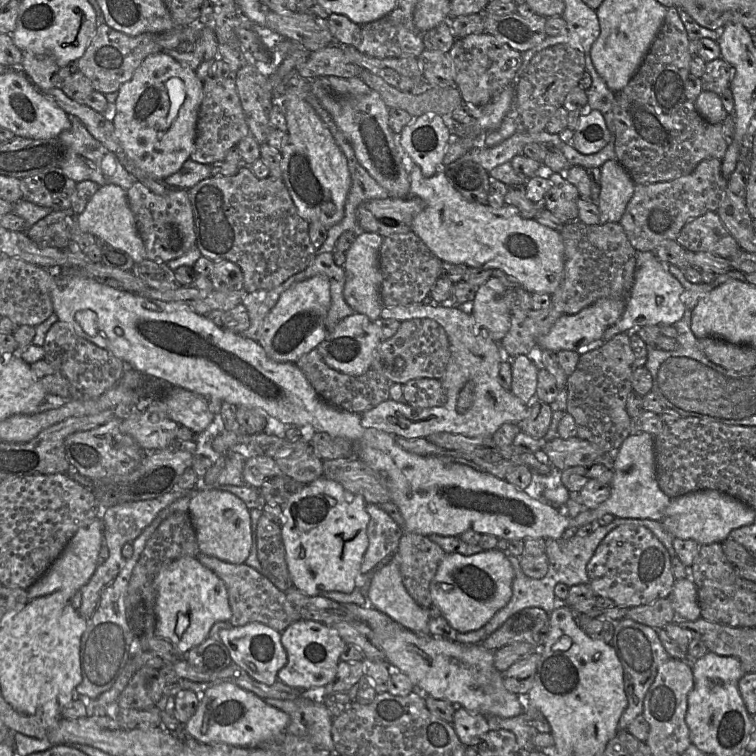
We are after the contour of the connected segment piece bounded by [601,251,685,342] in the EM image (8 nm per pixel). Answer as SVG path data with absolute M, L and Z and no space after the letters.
M639 252L637 256L634 283L626 299L620 318L603 334L602 342L607 342L618 333L632 332L645 325L673 325L685 313L682 301L684 291L681 283L670 273L668 265L662 262L654 252Z

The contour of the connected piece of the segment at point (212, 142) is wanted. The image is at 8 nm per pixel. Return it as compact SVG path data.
M211 77L203 81L203 99L200 105L194 149L190 160L207 165L222 163L228 151L250 133L234 78Z

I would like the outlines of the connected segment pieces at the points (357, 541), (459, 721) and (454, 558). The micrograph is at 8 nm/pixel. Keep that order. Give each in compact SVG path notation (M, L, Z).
M321 477L303 485L297 493L281 505L282 539L292 587L308 596L318 596L327 592L351 593L354 591L355 580L368 547L369 515L365 509L366 504L363 497L354 496L340 484Z
M456 707L451 724L465 746L477 746L490 730L486 717L463 707Z
M499 549L484 550L470 556L458 553L446 554L438 565L430 583L432 604L441 611L441 616L455 630L461 633L472 632L483 627L511 599L514 568L506 555Z

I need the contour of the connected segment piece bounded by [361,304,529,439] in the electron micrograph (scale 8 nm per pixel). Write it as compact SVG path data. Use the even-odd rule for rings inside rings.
M410 304L395 307L383 307L380 320L397 320L403 322L411 319L428 318L437 322L444 329L450 343L450 360L441 383L446 401L442 406L433 408L414 408L407 403L387 400L373 409L361 414L361 424L366 428L374 428L393 435L395 438L417 439L425 438L435 433L452 433L467 437L491 437L505 423L518 424L529 416L529 405L523 403L511 391L503 388L499 380L500 364L504 355L499 346L471 315L461 311L455 305ZM467 382L472 382L473 392L461 394L460 391Z

